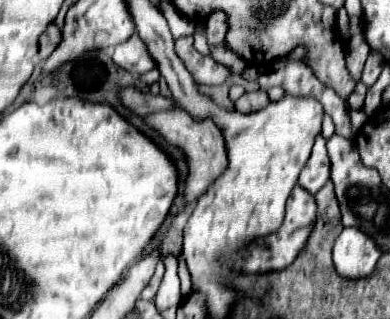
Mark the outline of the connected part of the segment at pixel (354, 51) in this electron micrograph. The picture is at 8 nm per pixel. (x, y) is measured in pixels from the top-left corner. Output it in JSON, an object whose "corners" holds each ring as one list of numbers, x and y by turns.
{"corners":[[363,32,351,36,351,42,347,44,345,60,347,60,347,70,351,72,355,82,361,80,361,72,363,72,367,54,369,54,369,44,367,44,367,40,363,40]]}

